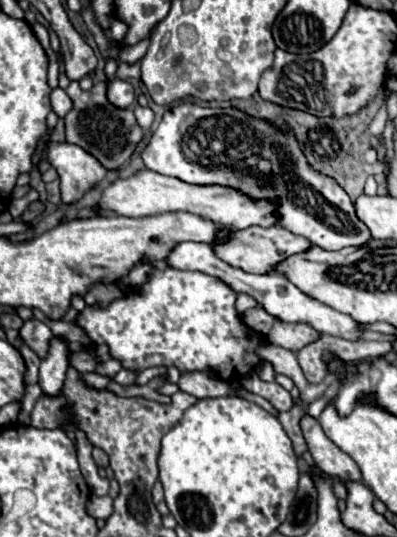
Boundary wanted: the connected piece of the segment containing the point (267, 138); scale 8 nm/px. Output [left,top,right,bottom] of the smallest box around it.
[144,102,370,250]

